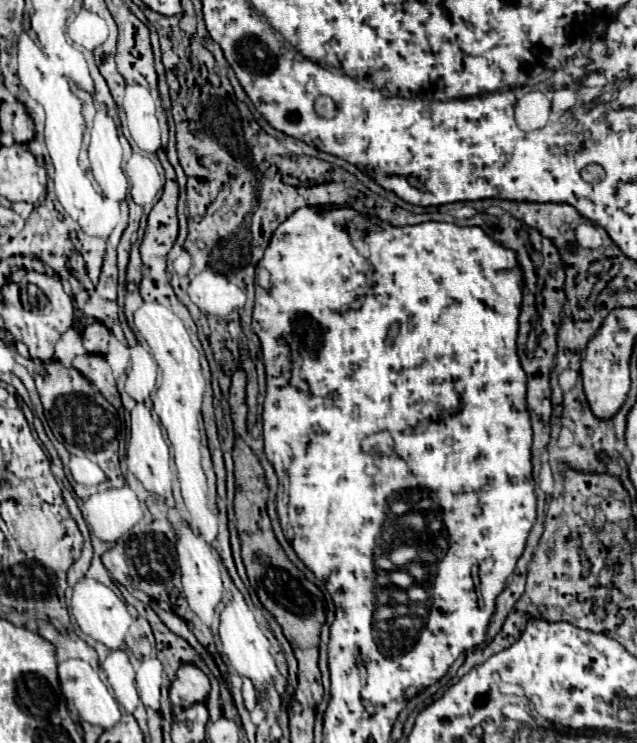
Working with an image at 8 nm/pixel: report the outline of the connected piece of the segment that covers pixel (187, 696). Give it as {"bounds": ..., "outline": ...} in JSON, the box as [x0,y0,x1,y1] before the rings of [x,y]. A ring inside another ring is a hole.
{"bounds":[170,664,210,708],"outline":[[[184,664],[176,670],[176,680],[170,686],[170,702],[180,708],[188,708],[196,702],[204,702],[210,690],[208,676],[194,664]]]}

